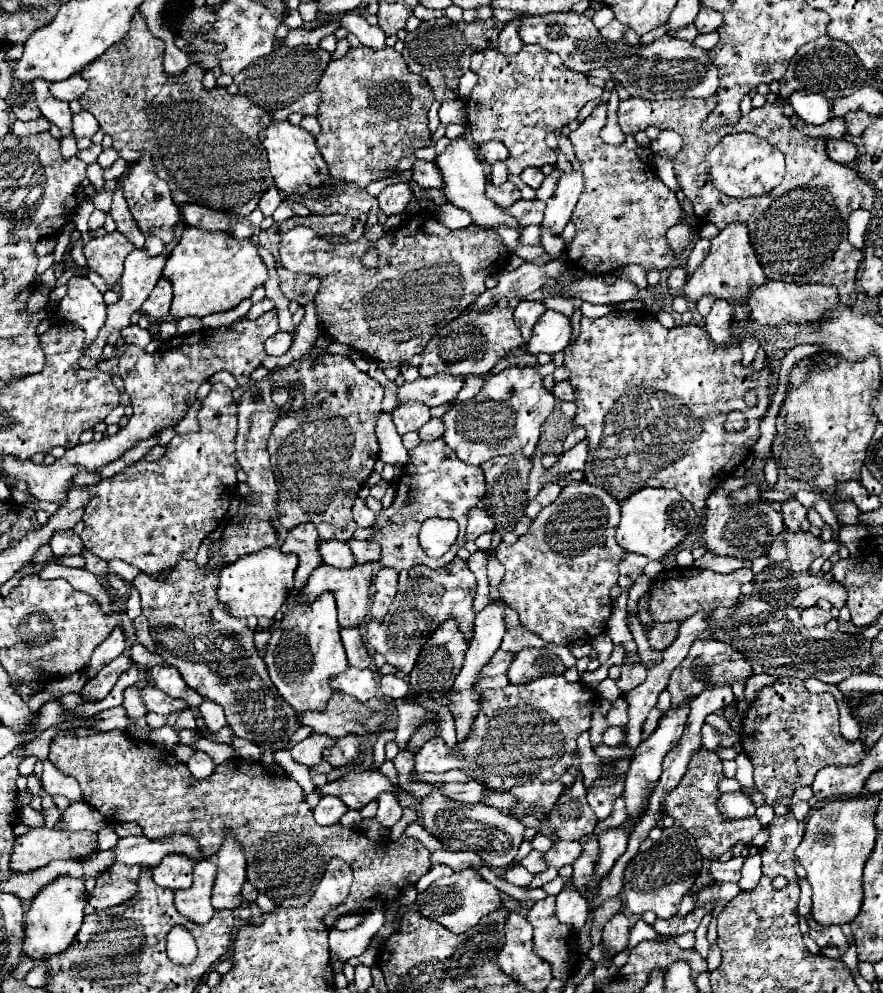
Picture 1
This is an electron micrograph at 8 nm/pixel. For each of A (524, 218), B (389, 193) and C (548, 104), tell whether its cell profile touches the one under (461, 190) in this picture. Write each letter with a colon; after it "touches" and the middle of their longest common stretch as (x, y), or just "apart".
A: touches (514, 217)
B: apart
C: touches (471, 141)

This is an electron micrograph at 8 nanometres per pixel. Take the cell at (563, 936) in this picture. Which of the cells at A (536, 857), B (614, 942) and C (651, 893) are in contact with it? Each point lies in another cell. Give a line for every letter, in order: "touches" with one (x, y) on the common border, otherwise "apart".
A: apart
B: apart
C: apart

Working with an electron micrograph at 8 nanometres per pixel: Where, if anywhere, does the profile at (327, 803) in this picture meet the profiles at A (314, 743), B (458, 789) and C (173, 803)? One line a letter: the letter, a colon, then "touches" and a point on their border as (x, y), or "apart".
A: apart
B: apart
C: touches (320, 823)

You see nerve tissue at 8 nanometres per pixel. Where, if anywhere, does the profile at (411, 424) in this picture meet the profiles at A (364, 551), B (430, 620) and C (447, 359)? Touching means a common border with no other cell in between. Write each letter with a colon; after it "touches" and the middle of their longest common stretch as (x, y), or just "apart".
A: apart
B: apart
C: apart

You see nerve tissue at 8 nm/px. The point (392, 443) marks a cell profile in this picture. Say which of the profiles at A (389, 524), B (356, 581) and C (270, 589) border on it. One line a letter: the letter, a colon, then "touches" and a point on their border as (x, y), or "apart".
A: touches (408, 458)
B: apart
C: apart

